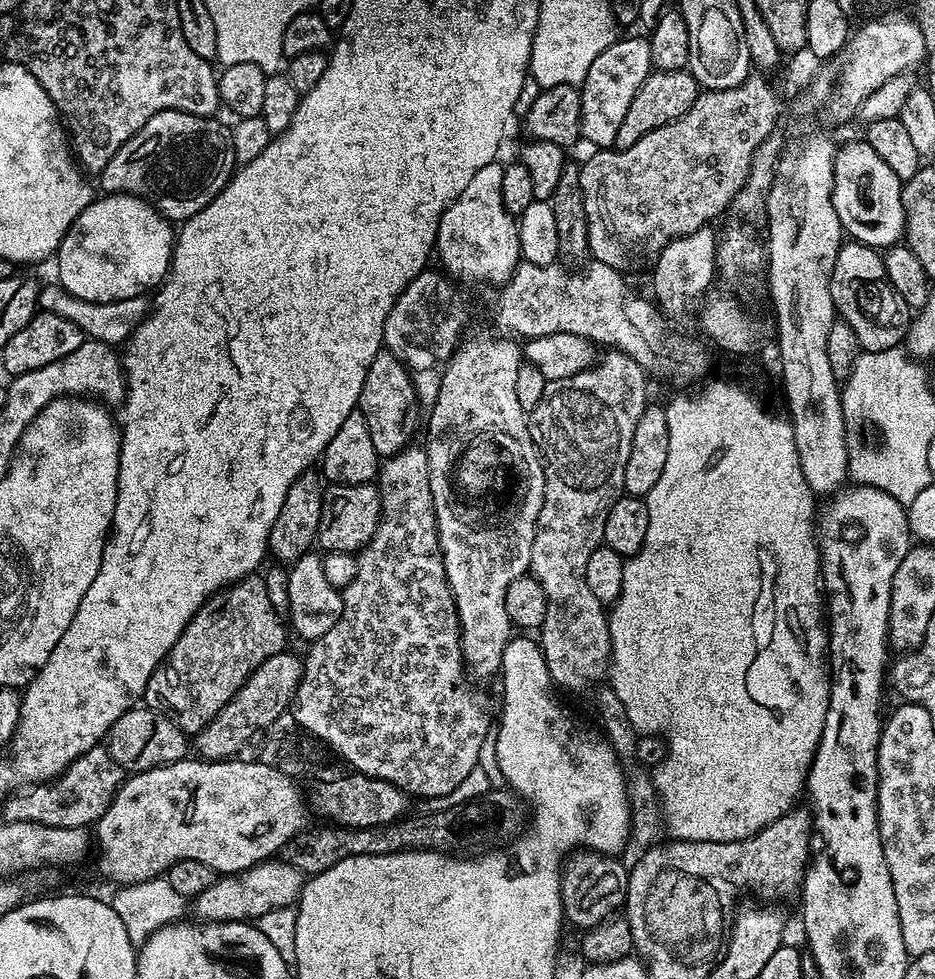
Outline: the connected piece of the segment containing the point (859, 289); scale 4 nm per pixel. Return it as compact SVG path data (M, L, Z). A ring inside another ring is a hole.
M855 242L841 243L838 258L834 262L834 274L830 278L830 294L836 307L837 317L854 330L861 349L866 352L881 352L887 348L895 348L905 339L910 323L910 312L898 293L888 281L884 269L883 255L877 249Z

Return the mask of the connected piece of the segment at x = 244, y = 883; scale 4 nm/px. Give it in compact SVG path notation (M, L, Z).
M273 858L263 864L255 864L253 868L239 874L221 875L202 894L194 897L190 904L190 912L197 921L206 924L222 922L259 921L262 914L268 914L275 908L291 908L299 901L300 891L306 883L304 873L299 872L287 859Z

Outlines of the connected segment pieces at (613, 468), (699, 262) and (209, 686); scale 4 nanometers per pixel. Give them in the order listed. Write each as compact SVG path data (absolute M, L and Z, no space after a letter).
M608 350L593 363L591 368L582 370L570 378L558 378L547 381L542 390L542 398L538 398L538 406L530 409L530 427L532 430L532 441L537 446L540 459L544 466L544 501L542 510L536 519L536 533L534 534L534 550L532 551L532 566L530 575L537 580L546 594L546 618L542 625L542 631L538 636L538 647L544 653L544 665L548 667L548 673L552 676L553 685L569 688L572 692L580 692L591 684L603 681L607 677L612 658L612 643L608 634L608 618L605 605L590 594L590 586L586 586L586 562L590 562L590 554L594 554L596 548L604 543L604 531L606 530L606 514L610 514L610 506L620 499L624 492L624 475L626 474L626 458L630 454L630 442L634 438L634 426L638 426L638 418L643 414L648 396L648 388L644 385L646 375L642 367L638 366L625 352Z
M705 226L680 236L677 240L671 240L660 251L660 257L656 259L656 263L651 265L653 292L651 295L665 317L684 316L692 307L693 311L701 297L709 291L707 288L711 286L712 279L714 281L717 279L716 241L718 236L715 231L712 233L712 230L711 227Z
M256 574L247 576L227 590L208 597L205 604L197 610L186 630L182 630L178 642L174 642L174 646L168 651L166 663L156 668L149 678L142 697L143 703L152 711L170 718L170 722L177 724L186 734L201 732L216 717L218 710L222 710L222 706L226 706L226 702L230 702L234 694L238 694L250 674L258 666L262 666L266 658L285 651L284 628L286 632L282 616L270 606L263 579Z

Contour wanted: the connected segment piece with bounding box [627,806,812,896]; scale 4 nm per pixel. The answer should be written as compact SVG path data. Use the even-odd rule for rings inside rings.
M794 806L763 830L744 840L720 843L673 839L669 846L656 844L645 849L640 860L629 869L628 881L632 884L632 890L627 890L627 894L636 896L636 876L640 876L640 896L644 896L644 892L648 892L648 884L660 876L660 864L672 864L672 868L684 868L684 872L708 876L708 880L712 880L724 896L728 896L728 888L738 886L741 889L761 890L768 896L797 895L803 887L805 870L811 857L811 838L811 811L807 807Z

